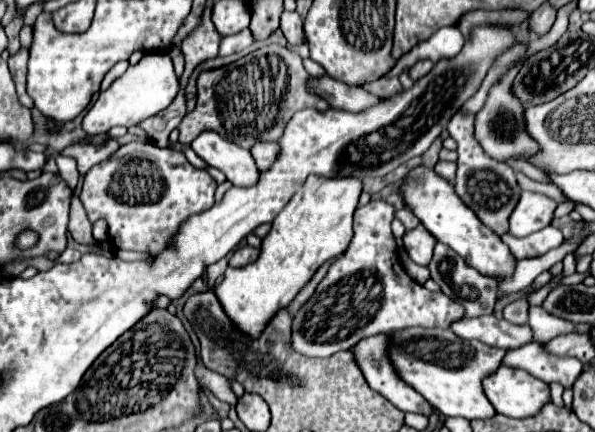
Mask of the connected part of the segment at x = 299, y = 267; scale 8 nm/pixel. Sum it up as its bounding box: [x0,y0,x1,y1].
[212,175,362,339]

